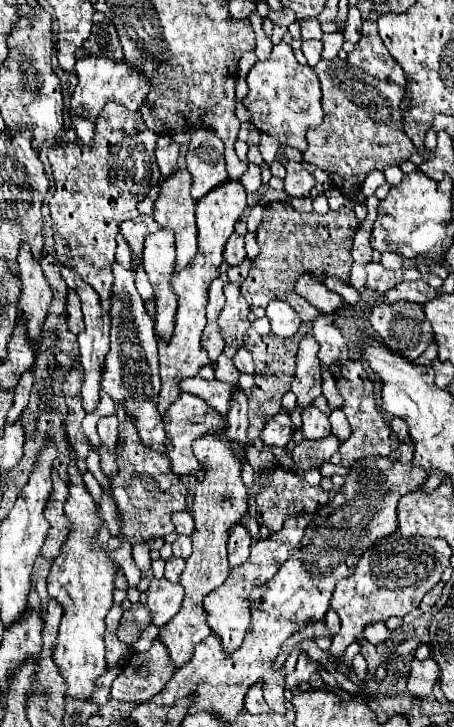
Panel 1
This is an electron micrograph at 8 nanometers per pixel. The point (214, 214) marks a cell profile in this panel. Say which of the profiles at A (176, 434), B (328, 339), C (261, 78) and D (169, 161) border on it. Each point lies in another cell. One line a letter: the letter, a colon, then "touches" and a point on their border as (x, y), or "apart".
A: touches (174, 402)
B: apart
C: apart
D: apart

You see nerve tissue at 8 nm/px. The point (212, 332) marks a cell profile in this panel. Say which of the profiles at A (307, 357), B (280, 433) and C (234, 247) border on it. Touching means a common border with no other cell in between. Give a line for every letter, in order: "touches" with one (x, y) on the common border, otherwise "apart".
A: apart
B: apart
C: apart

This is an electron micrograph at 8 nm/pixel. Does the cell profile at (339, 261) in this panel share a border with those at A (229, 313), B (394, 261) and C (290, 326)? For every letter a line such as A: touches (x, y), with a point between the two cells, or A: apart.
A: touches (244, 297)
B: apart
C: touches (288, 304)

